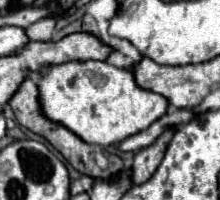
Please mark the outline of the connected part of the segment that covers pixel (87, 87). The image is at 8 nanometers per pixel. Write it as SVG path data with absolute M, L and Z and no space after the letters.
M66 61L58 65L46 65L40 75L34 77L38 85L38 101L46 119L64 125L86 143L110 147L122 139L148 129L160 119L168 101L148 89L142 89L134 81L134 73L118 69L106 61Z

